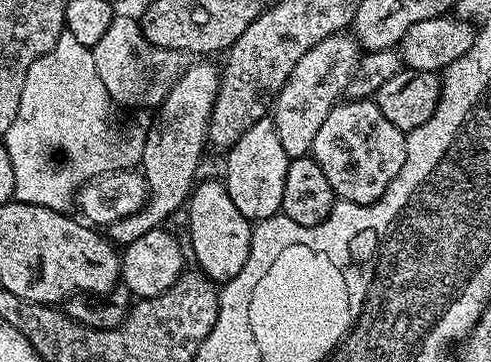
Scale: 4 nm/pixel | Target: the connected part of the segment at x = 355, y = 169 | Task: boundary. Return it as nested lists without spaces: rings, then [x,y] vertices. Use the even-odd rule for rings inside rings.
[[[367,99],[346,100],[337,103],[326,116],[325,123],[318,128],[318,134],[312,145],[312,157],[326,174],[333,193],[341,200],[358,205],[368,206],[390,188],[390,180],[402,172],[402,164],[406,164],[406,134],[405,131],[394,128],[386,116],[376,107],[375,101]]]

